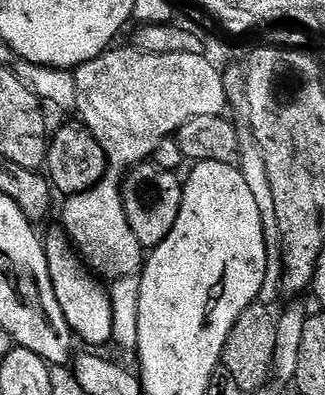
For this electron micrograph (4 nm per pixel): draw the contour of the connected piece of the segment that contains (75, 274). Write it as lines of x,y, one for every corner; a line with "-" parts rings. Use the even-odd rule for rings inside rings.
55,226
50,233
45,233
44,247
46,261
52,278
52,286
56,290
56,302
60,302
60,310
64,310
64,318
79,341
87,340
87,345
110,344
112,334
112,304
107,285
95,273
86,267
85,260
78,254
69,236
61,227

